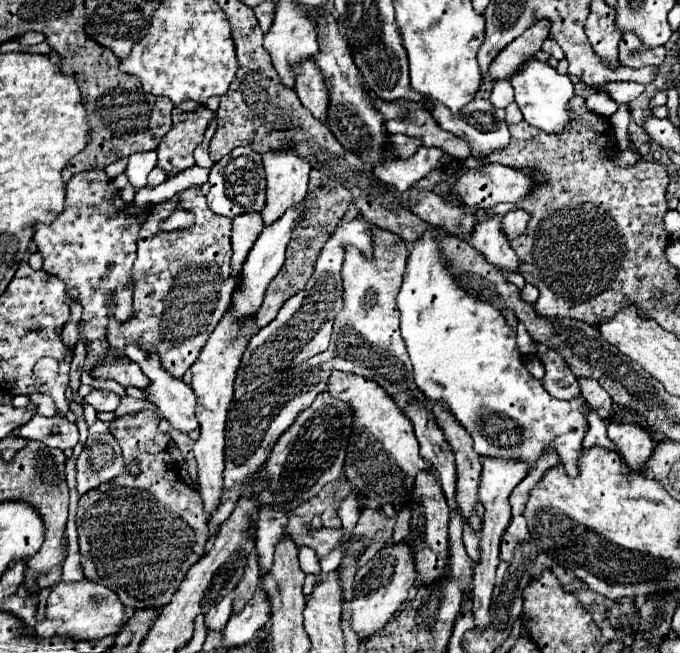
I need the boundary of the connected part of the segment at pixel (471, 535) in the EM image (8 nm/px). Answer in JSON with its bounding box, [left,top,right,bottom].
[462,518,480,564]

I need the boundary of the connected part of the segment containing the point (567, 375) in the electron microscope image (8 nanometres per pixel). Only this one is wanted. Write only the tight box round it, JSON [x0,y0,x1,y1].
[538,344,580,400]

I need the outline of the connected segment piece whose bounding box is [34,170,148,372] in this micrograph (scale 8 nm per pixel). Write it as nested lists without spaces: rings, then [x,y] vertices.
[[[90,170],[90,172],[78,172],[68,180],[64,212],[58,214],[52,224],[34,224],[34,242],[44,256],[42,268],[48,274],[60,278],[66,284],[70,298],[80,300],[80,304],[84,306],[82,320],[88,324],[88,328],[84,330],[84,342],[86,342],[86,350],[88,350],[84,370],[88,370],[88,372],[108,352],[108,346],[104,344],[106,324],[108,324],[108,296],[112,292],[116,294],[118,310],[114,310],[114,316],[120,322],[124,322],[132,316],[132,290],[126,290],[126,288],[132,284],[130,270],[136,260],[136,238],[138,238],[140,224],[146,220],[146,214],[148,214],[148,206],[144,206],[142,210],[136,210],[134,206],[124,204],[120,200],[120,192],[116,190],[112,178],[108,178],[104,174],[104,170]]]

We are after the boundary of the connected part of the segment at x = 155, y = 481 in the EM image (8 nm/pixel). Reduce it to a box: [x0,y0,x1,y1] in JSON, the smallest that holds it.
[76,410,210,610]

